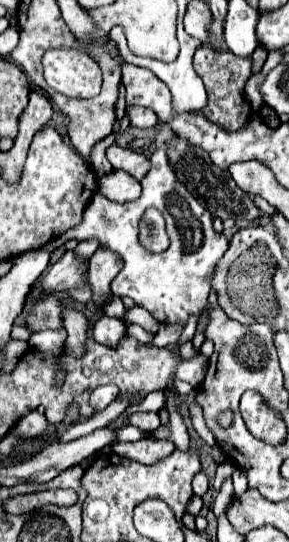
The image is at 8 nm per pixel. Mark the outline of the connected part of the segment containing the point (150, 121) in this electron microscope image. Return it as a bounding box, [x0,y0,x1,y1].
[128,107,158,129]

